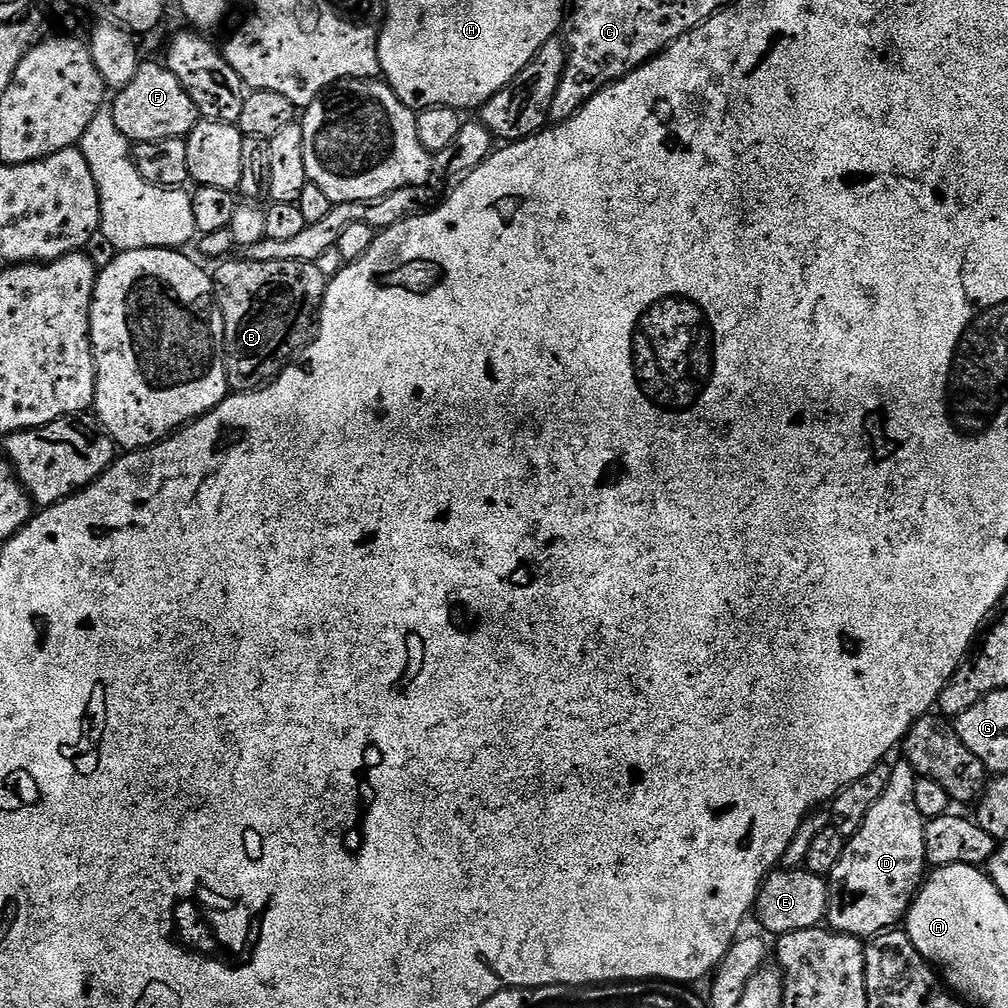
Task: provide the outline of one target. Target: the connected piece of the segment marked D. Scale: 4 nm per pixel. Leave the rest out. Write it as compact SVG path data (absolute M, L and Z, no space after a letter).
M907 762L892 764L890 786L870 806L866 822L858 834L847 837L844 857L826 878L828 915L826 924L833 932L845 932L861 938L875 938L897 927L905 919L916 893L925 879L928 855L924 837L924 816L914 806L916 772Z

